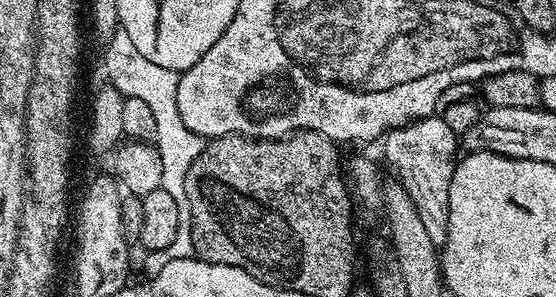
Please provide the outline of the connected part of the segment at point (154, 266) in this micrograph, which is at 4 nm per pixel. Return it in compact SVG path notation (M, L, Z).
M116 29L108 39L108 44L103 56L103 66L108 83L113 85L125 98L135 97L148 105L152 111L153 122L156 123L154 147L158 150L161 162L161 182L159 187L168 191L172 199L176 199L178 210L177 235L164 250L144 253L141 262L141 270L146 279L156 277L165 266L173 261L188 260L194 257L192 250L191 211L188 206L188 198L185 194L185 178L188 176L189 167L203 153L206 147L204 137L193 134L181 121L180 112L177 110L176 94L179 85L180 73L167 70L163 66L156 66L137 52L126 32Z

